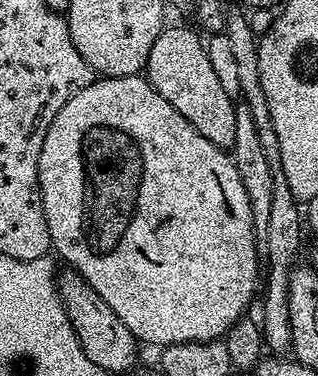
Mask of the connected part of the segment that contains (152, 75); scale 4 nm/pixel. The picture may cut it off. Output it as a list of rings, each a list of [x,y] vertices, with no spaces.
[[[169,25],[160,33],[158,40],[154,40],[154,48],[150,48],[146,77],[149,84],[160,93],[162,100],[170,103],[181,116],[186,116],[189,124],[206,136],[210,144],[219,150],[231,151],[237,103],[226,96],[222,89],[222,83],[210,65],[210,56],[206,56],[205,39],[195,29],[192,30]]]

